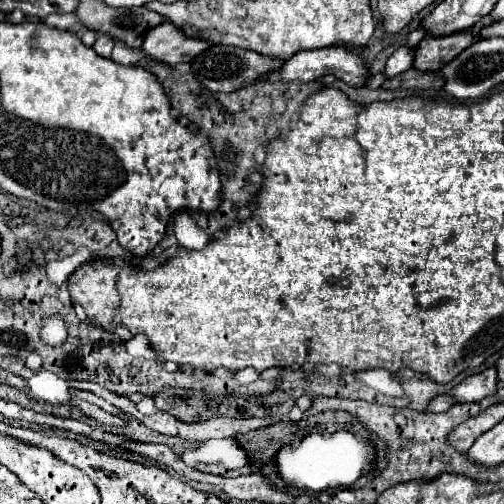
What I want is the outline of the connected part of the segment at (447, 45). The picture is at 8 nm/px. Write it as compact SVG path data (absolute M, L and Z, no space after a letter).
M457 32L451 36L439 36L439 38L423 38L415 50L413 68L415 70L441 70L447 62L451 62L455 56L459 56L467 46L471 46L475 38L469 32Z

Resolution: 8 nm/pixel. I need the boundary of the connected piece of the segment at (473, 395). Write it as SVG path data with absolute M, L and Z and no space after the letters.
M487 368L475 376L465 378L461 384L453 386L453 390L449 390L447 394L459 404L459 402L479 402L483 396L493 394L497 386L497 378L495 378L495 368Z

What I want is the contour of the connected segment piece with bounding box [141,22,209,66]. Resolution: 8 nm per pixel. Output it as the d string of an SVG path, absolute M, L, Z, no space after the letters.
M163 22L147 32L141 50L155 60L175 66L179 62L191 62L207 46L207 42L199 42L197 38L185 38L171 22Z

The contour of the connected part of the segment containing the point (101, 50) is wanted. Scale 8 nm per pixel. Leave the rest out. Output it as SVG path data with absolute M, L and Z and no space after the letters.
M97 36L93 50L103 56L103 58L111 58L111 50L113 50L113 40L109 36Z

